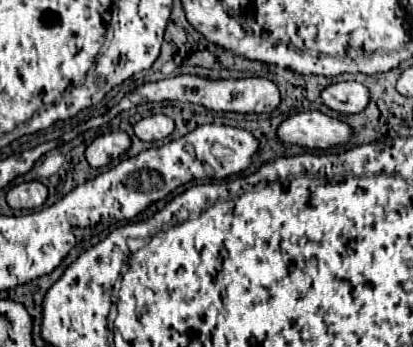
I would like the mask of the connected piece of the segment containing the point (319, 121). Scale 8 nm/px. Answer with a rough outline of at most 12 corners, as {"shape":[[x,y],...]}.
{"shape":[[321,111],[283,121],[277,137],[307,149],[349,141],[351,127]]}

